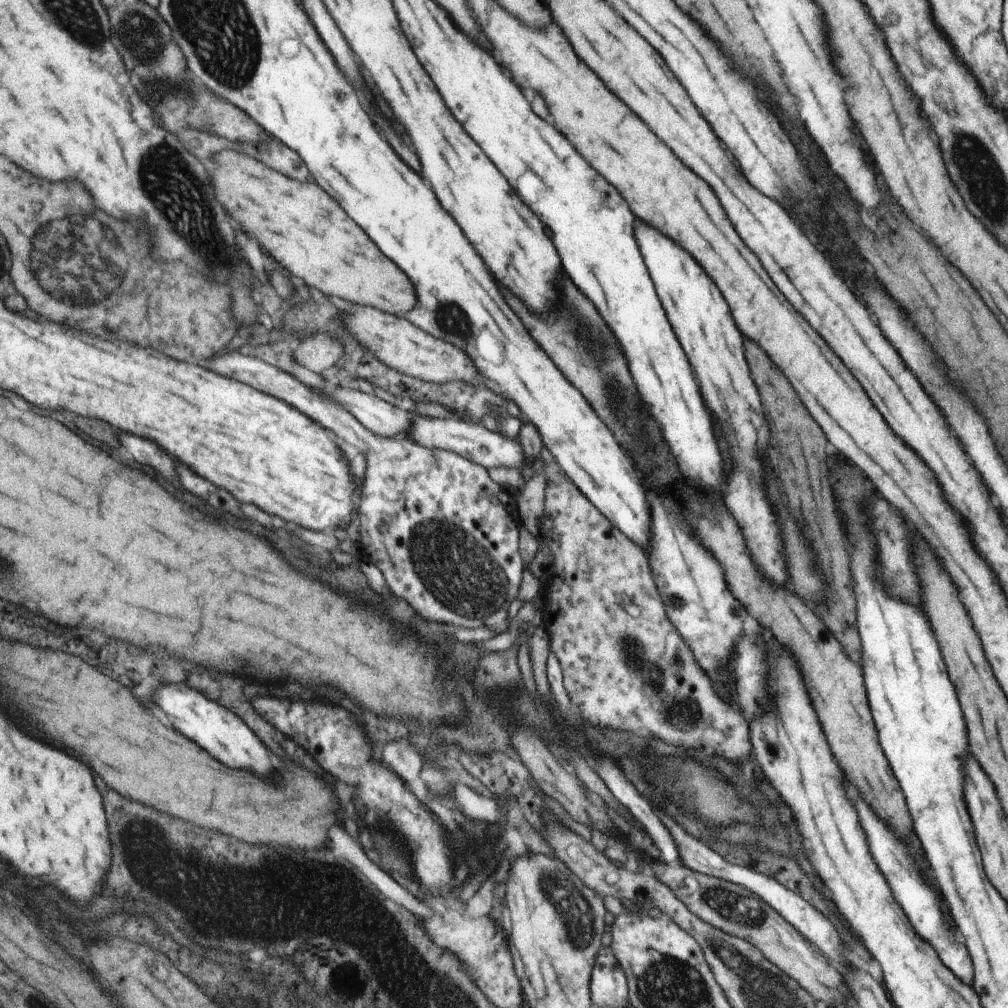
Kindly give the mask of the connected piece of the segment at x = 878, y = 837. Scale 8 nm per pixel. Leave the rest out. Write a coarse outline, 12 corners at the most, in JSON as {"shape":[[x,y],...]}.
{"shape":[[857,798],[871,856],[907,920],[969,984],[971,962],[905,846]]}

